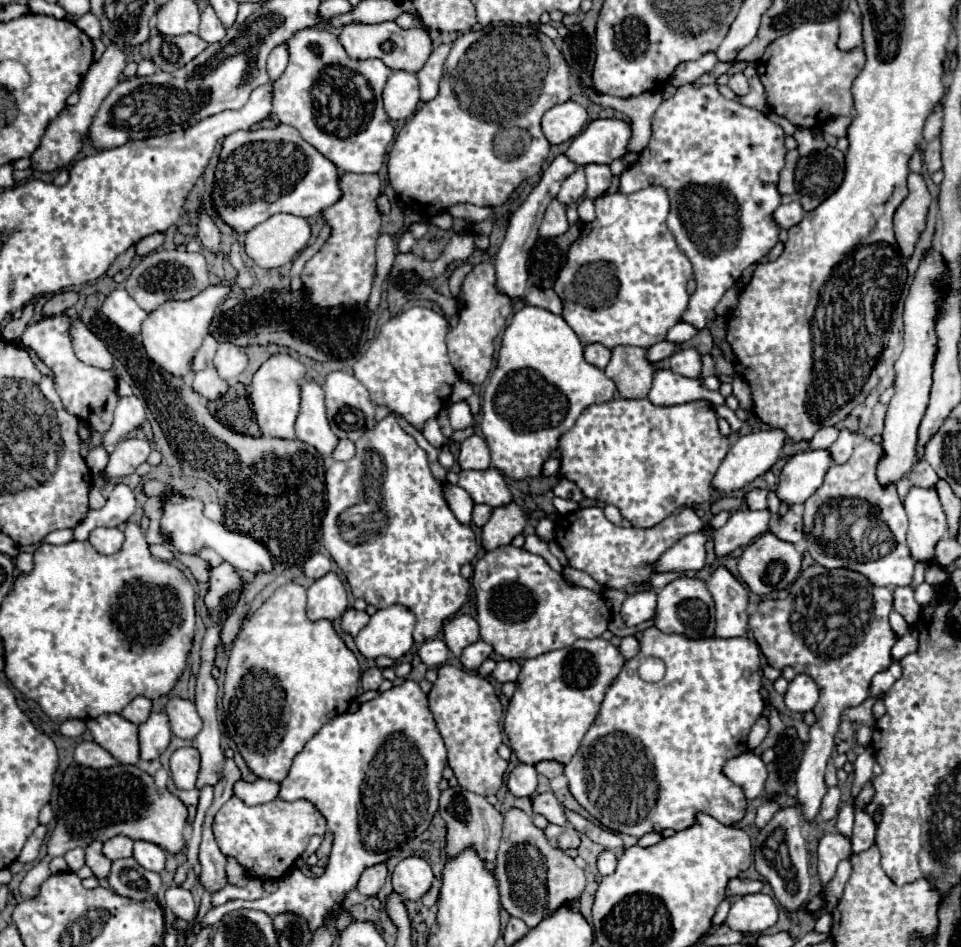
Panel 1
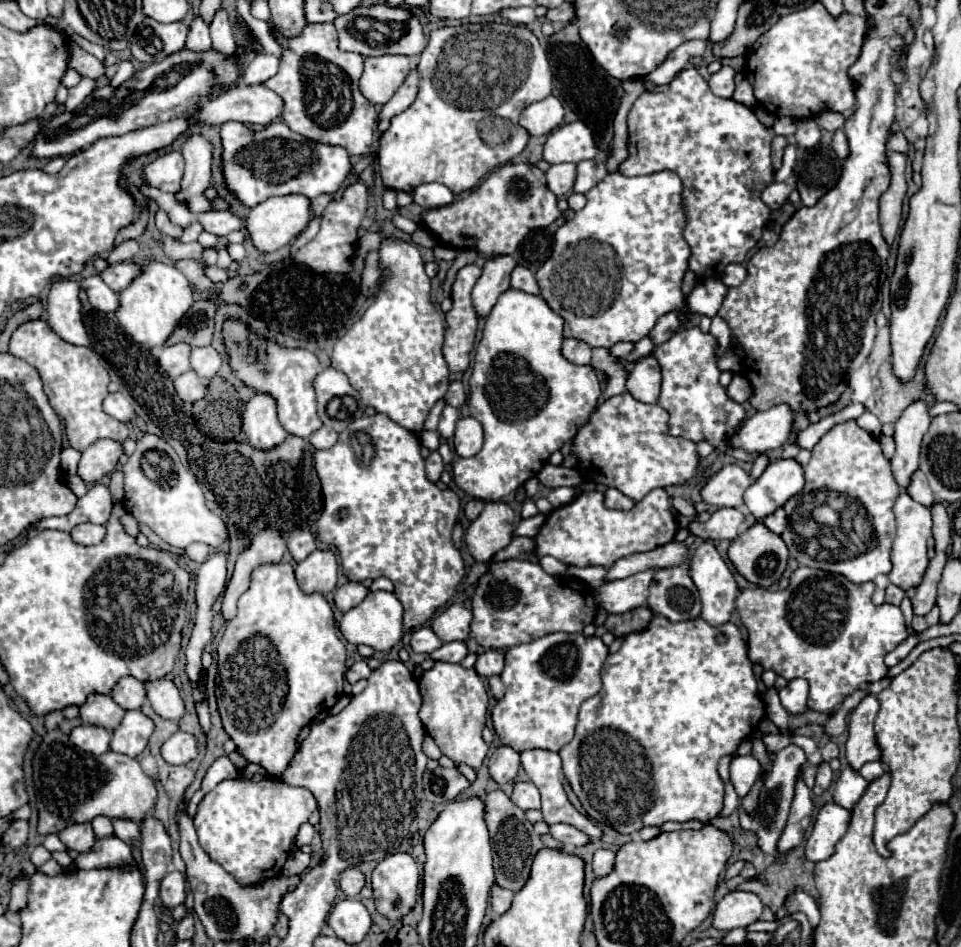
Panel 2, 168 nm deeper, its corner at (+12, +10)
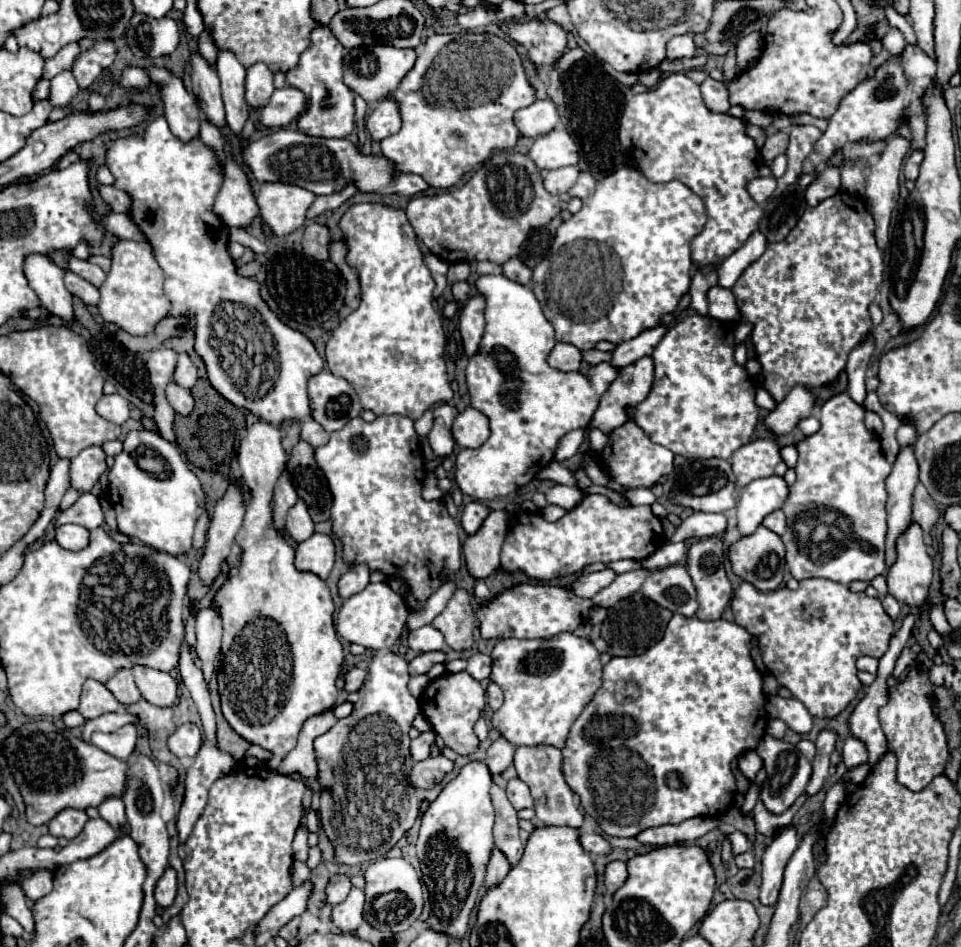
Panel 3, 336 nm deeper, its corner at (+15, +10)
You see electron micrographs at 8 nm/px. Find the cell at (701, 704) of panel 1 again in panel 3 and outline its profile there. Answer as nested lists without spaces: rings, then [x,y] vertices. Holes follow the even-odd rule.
[[[675,614],[665,630],[665,638],[657,642],[657,646],[651,646],[645,654],[639,656],[627,656],[627,658],[611,658],[603,666],[603,684],[595,698],[585,706],[585,710],[579,714],[575,724],[569,730],[567,742],[563,746],[563,776],[569,788],[581,798],[581,806],[585,812],[599,824],[599,828],[609,836],[637,836],[641,830],[663,826],[663,824],[681,824],[683,820],[695,818],[695,816],[721,816],[727,812],[727,808],[733,804],[733,794],[737,794],[737,780],[731,772],[731,762],[741,756],[743,752],[755,750],[759,740],[765,736],[767,726],[767,714],[765,714],[765,694],[763,694],[763,674],[755,668],[751,656],[751,634],[735,624],[727,622],[723,618],[713,622],[703,622],[697,616],[685,618],[681,614]]]

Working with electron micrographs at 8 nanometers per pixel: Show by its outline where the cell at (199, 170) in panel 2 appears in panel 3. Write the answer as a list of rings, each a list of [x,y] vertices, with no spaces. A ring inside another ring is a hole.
[[[163,66],[149,68],[151,80],[159,88],[159,98],[165,108],[165,118],[169,128],[177,138],[189,142],[199,134],[199,106],[191,92],[185,90],[183,80]]]

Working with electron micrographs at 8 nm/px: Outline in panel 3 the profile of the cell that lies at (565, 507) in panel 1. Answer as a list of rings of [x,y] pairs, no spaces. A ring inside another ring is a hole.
[[[555,484],[547,492],[547,502],[557,504],[565,510],[573,510],[573,506],[577,506],[581,500],[583,500],[583,492],[579,488],[571,488],[571,486],[563,486],[563,484]]]

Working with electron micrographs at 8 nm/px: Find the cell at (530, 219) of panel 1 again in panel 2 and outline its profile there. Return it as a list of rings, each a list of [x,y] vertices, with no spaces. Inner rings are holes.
[[[496,254],[482,266],[482,276],[472,290],[472,300],[480,316],[488,316],[500,294],[510,288],[510,272],[516,262],[510,254]]]

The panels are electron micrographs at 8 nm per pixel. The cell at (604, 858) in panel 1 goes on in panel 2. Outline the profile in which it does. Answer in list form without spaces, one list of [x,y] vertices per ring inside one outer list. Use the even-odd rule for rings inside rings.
[[[596,850],[594,856],[592,856],[592,868],[594,868],[594,874],[600,878],[604,874],[608,874],[608,870],[612,870],[612,862],[614,862],[614,852],[612,850]]]

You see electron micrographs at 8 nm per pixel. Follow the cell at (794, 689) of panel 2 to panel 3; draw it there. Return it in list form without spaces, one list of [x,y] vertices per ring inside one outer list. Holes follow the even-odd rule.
[[[771,696],[767,702],[767,712],[771,718],[781,718],[793,732],[797,732],[801,736],[809,734],[809,730],[811,730],[813,716],[797,698]]]

